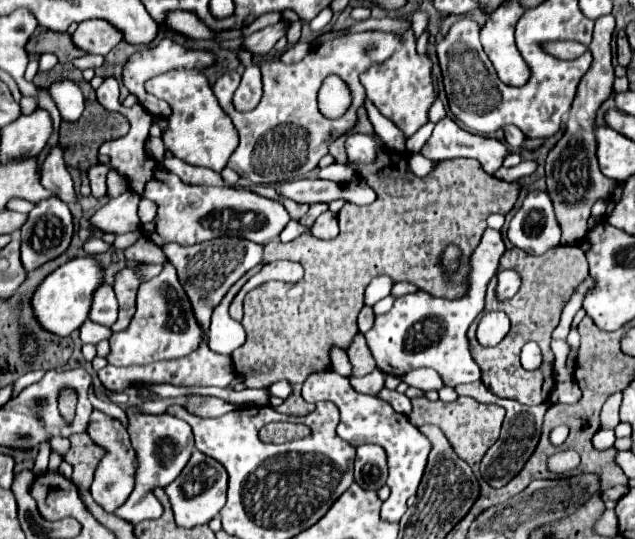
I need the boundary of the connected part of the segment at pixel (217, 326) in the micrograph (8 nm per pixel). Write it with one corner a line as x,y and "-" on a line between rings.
224,299
212,313
212,323
208,329
208,347
220,355
232,355
232,351
238,349
238,345
244,345
244,341
244,327
228,315
228,301

